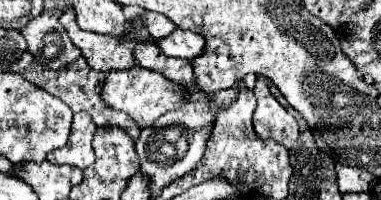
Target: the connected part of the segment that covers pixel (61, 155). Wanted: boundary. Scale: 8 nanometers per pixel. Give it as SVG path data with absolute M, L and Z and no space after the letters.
M83 111L77 113L73 117L73 127L71 127L67 145L63 149L51 151L47 155L47 161L55 163L55 165L75 165L79 169L85 169L95 159L93 149L91 149L95 129L97 129L97 125L93 123L89 113L83 113Z

